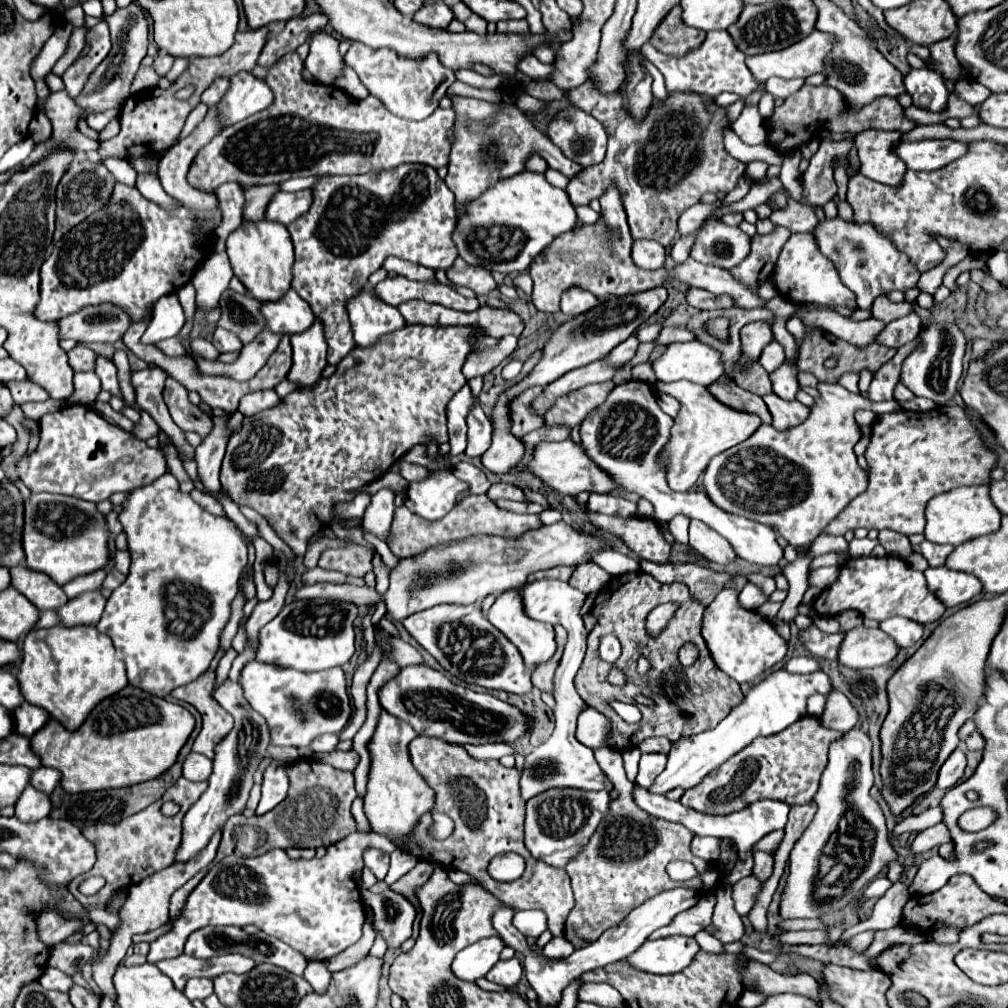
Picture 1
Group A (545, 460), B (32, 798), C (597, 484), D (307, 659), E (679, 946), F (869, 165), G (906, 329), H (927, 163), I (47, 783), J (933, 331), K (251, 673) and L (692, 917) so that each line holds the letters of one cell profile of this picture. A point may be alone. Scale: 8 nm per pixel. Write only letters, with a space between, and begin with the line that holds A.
A C
B
D
E
F
G
H
I
J
K
L

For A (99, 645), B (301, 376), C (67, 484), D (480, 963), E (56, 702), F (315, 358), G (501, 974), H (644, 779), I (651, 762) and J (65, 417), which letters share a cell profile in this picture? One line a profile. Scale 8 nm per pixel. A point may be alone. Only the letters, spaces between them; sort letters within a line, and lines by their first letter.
A E
B F
C J
D
G
H I

